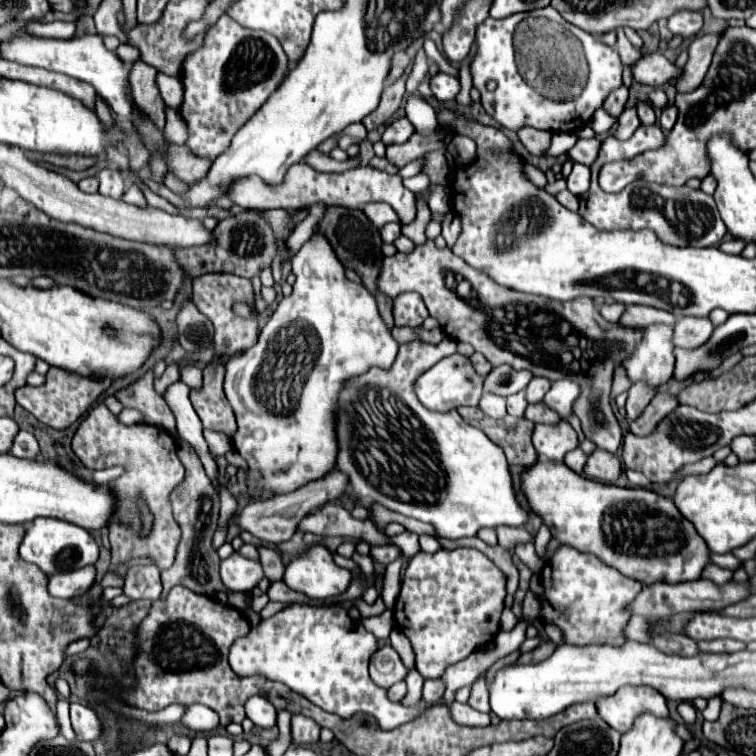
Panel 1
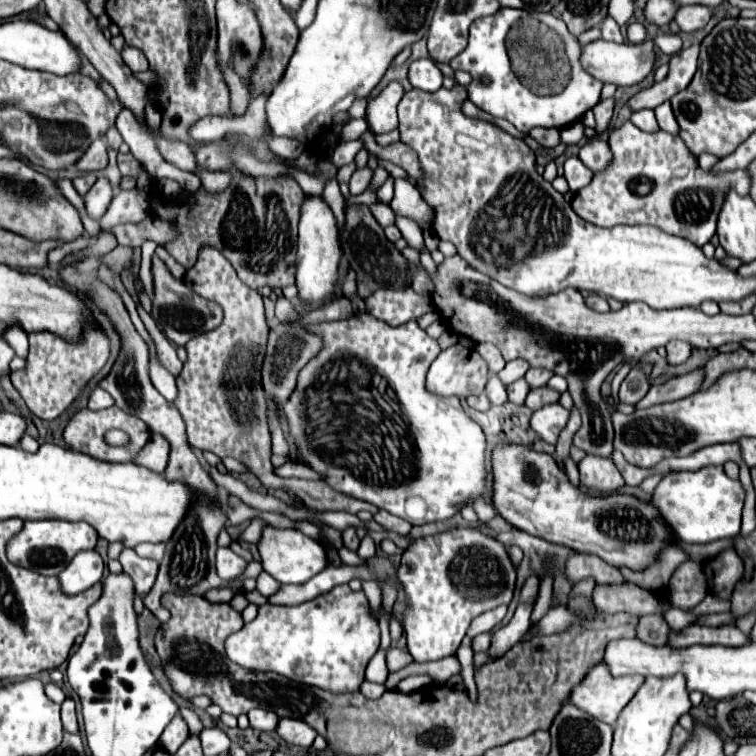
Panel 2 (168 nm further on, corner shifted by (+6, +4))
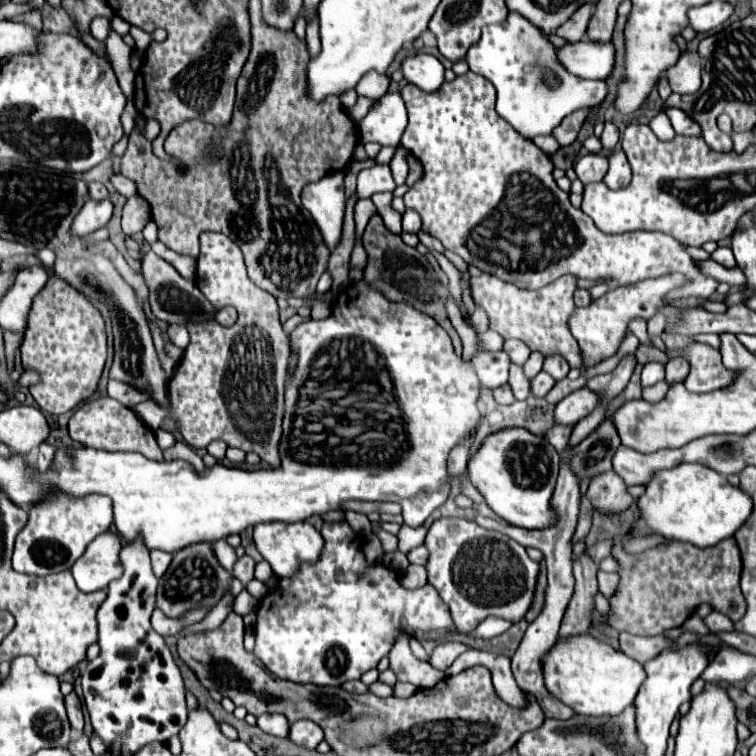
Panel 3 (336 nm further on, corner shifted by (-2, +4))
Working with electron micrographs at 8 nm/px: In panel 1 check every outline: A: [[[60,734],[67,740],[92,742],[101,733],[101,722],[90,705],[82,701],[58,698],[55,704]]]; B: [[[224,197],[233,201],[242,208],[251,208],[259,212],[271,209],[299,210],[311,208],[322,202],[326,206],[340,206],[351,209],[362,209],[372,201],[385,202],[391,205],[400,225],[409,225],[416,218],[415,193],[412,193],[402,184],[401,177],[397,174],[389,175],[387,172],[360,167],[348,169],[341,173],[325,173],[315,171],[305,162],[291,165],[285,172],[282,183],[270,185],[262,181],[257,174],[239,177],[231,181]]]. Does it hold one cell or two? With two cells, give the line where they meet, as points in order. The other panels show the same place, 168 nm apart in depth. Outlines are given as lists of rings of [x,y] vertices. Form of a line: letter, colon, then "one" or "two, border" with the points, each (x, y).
A: two, border (71, 700), (69, 702), (69, 719), (76, 739)
B: one

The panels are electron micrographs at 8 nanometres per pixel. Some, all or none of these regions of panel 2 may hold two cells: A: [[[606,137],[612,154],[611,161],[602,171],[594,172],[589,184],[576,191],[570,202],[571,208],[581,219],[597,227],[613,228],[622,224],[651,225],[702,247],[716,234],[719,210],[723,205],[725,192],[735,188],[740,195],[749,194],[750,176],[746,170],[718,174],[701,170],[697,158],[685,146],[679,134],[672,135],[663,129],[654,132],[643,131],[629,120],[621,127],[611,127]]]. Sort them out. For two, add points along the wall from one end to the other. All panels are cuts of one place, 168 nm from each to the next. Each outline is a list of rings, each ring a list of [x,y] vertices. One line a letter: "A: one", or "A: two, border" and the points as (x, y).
A: one

